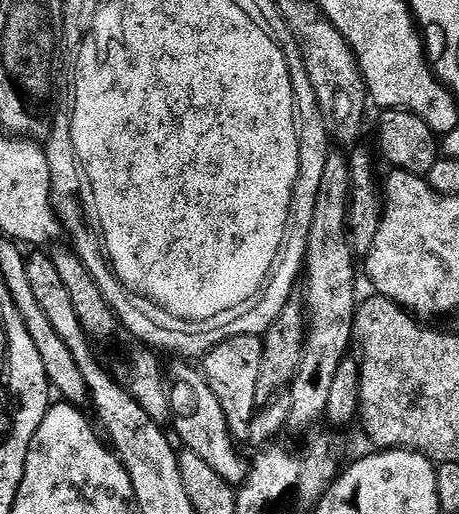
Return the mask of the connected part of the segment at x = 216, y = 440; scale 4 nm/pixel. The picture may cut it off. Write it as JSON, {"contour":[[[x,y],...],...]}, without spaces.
{"contour":[[[189,362],[176,363],[167,368],[172,431],[177,432],[184,447],[199,454],[199,458],[203,458],[203,462],[207,462],[207,466],[219,474],[219,478],[234,486],[244,484],[249,476],[250,461],[244,460],[240,450],[233,445],[233,436],[229,433],[231,422],[223,414],[219,398],[215,398],[211,386],[205,381],[204,371]]]}

